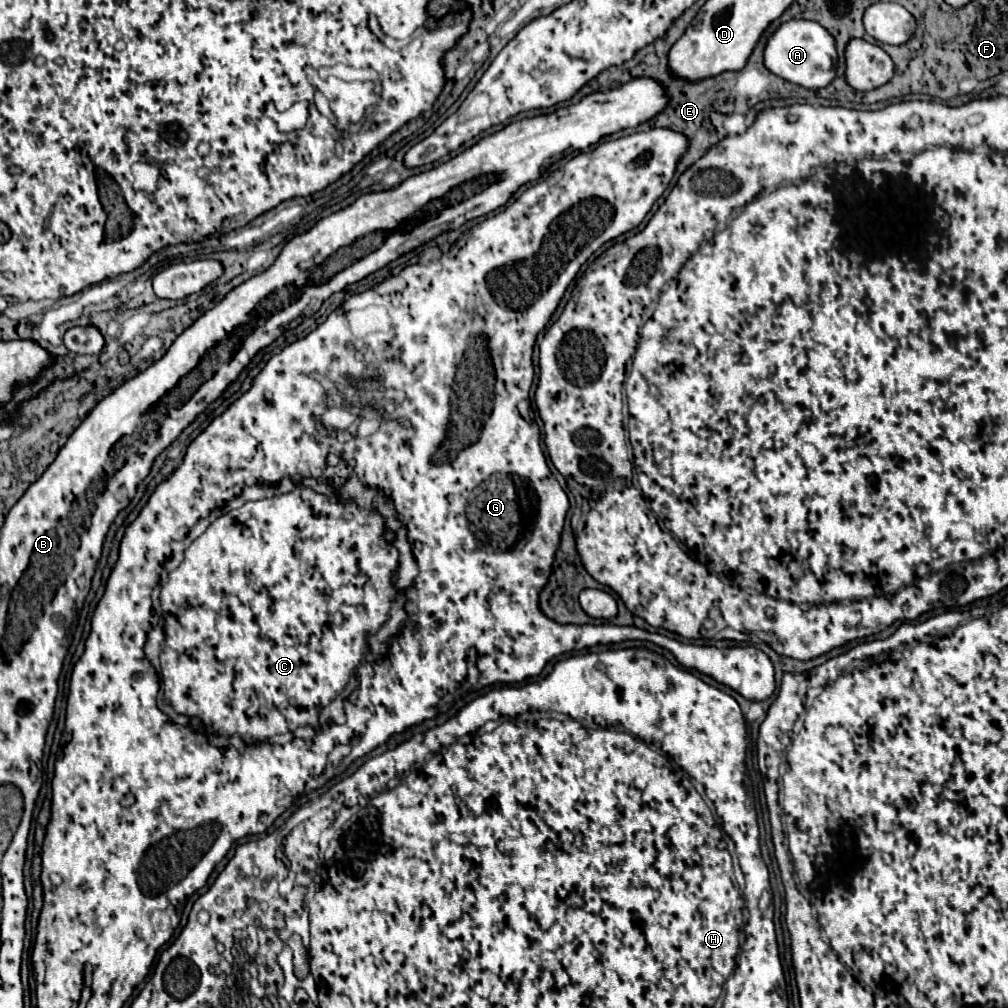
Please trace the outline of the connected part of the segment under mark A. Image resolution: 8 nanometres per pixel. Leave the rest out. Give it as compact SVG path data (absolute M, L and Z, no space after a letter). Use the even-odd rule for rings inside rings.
M788 20L778 26L778 30L772 32L772 36L766 42L764 48L764 66L794 84L800 84L804 88L824 88L828 86L836 72L834 72L834 60L838 58L834 38L832 34L822 28L818 22L812 20Z

